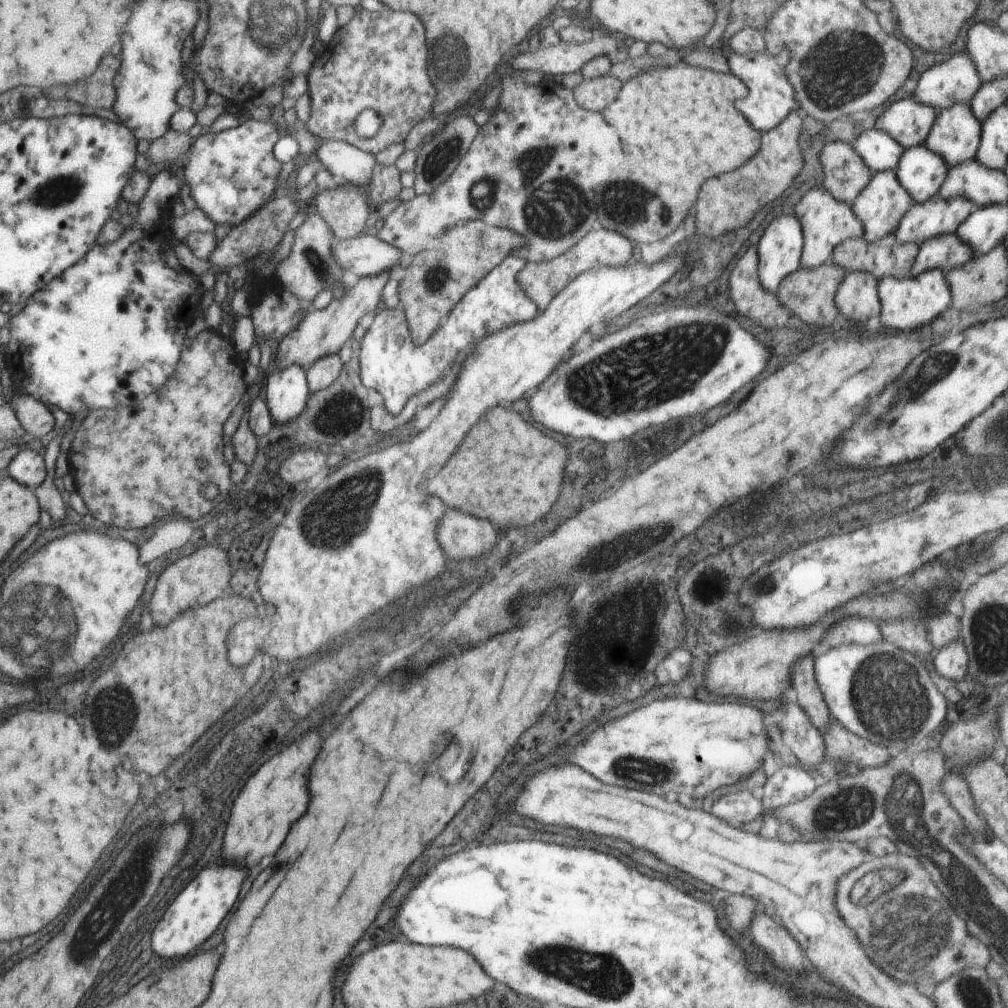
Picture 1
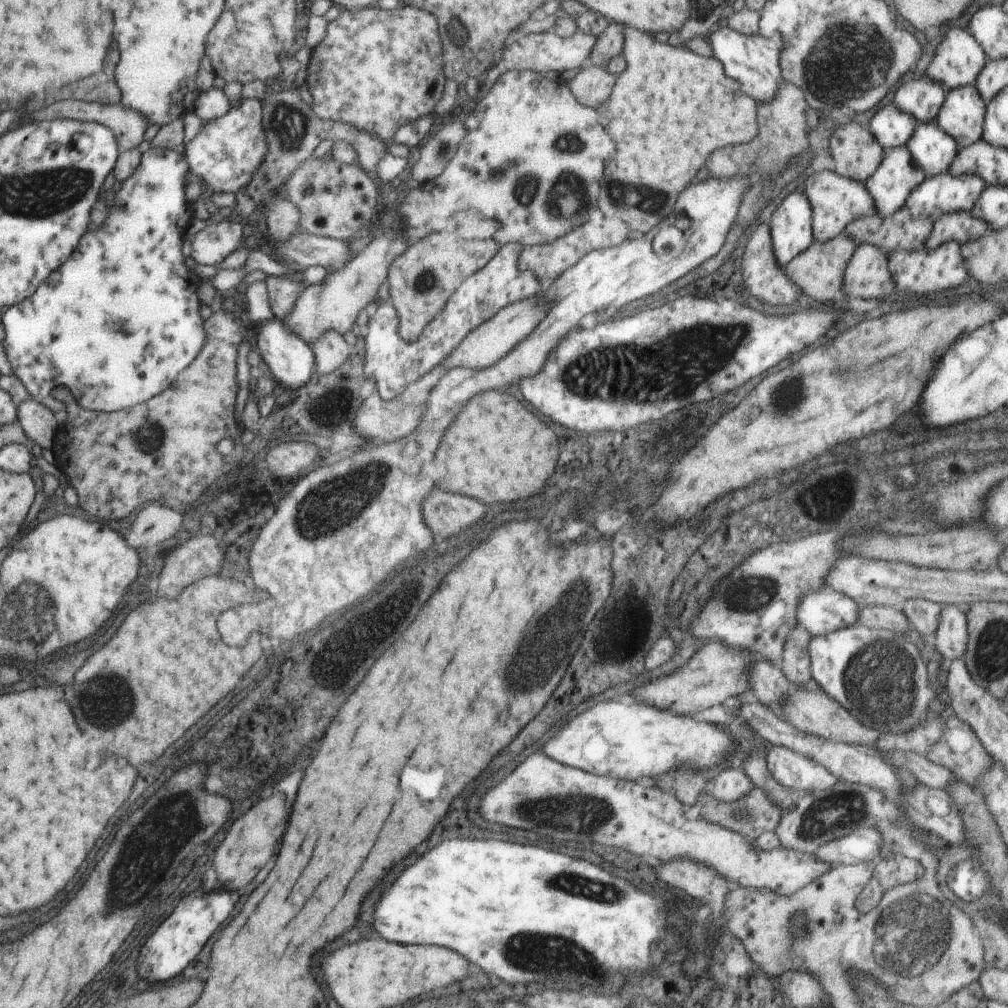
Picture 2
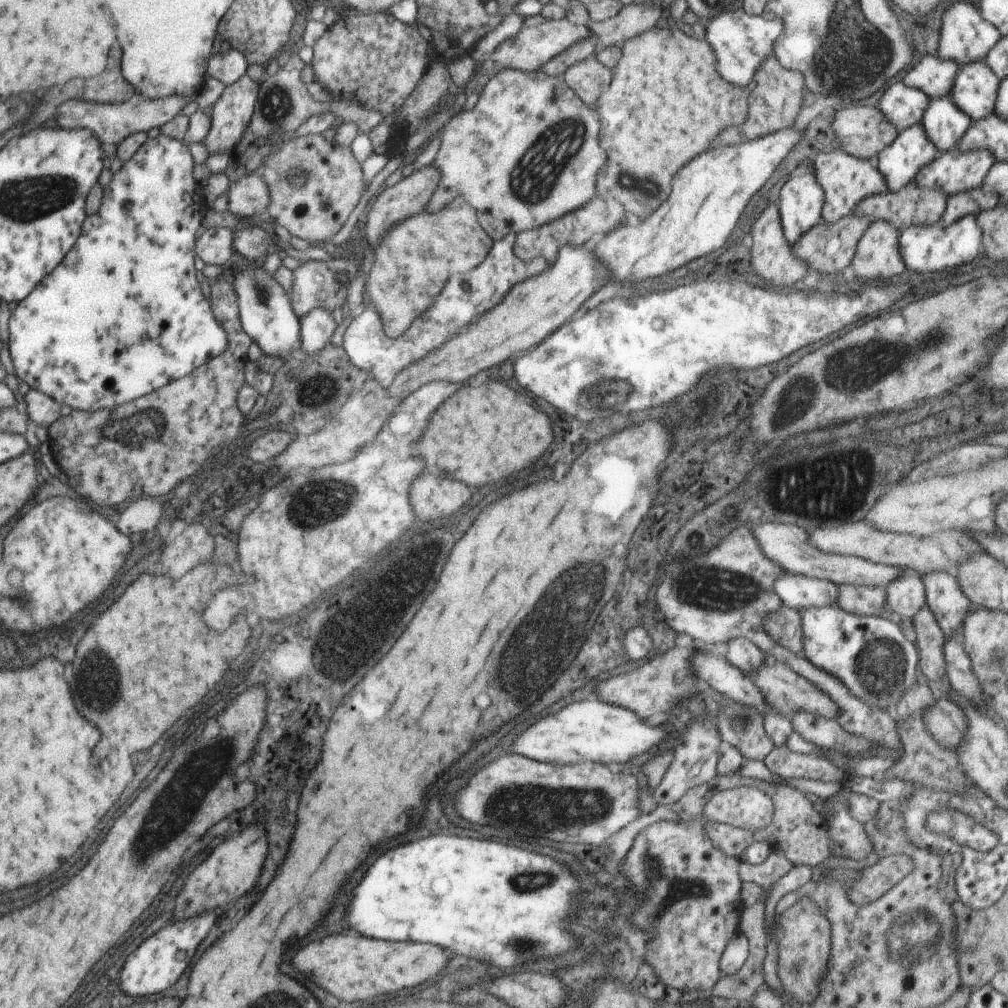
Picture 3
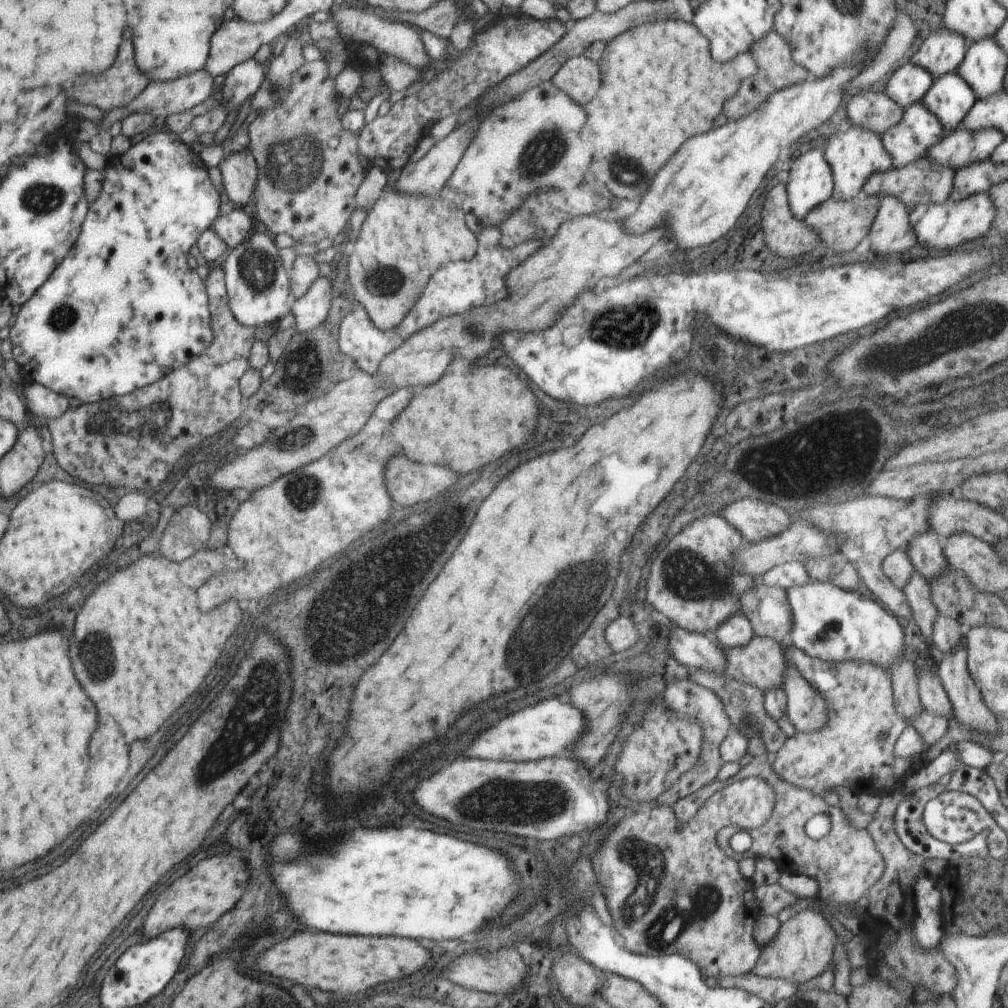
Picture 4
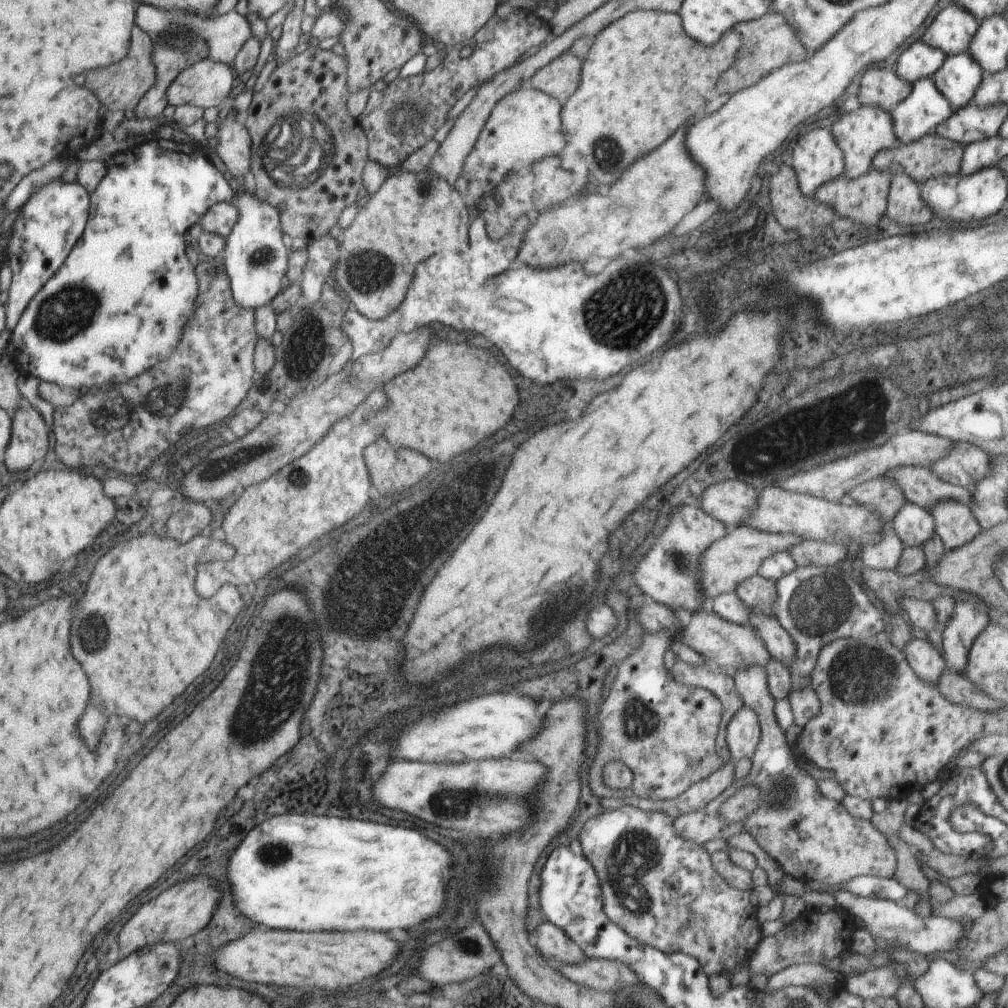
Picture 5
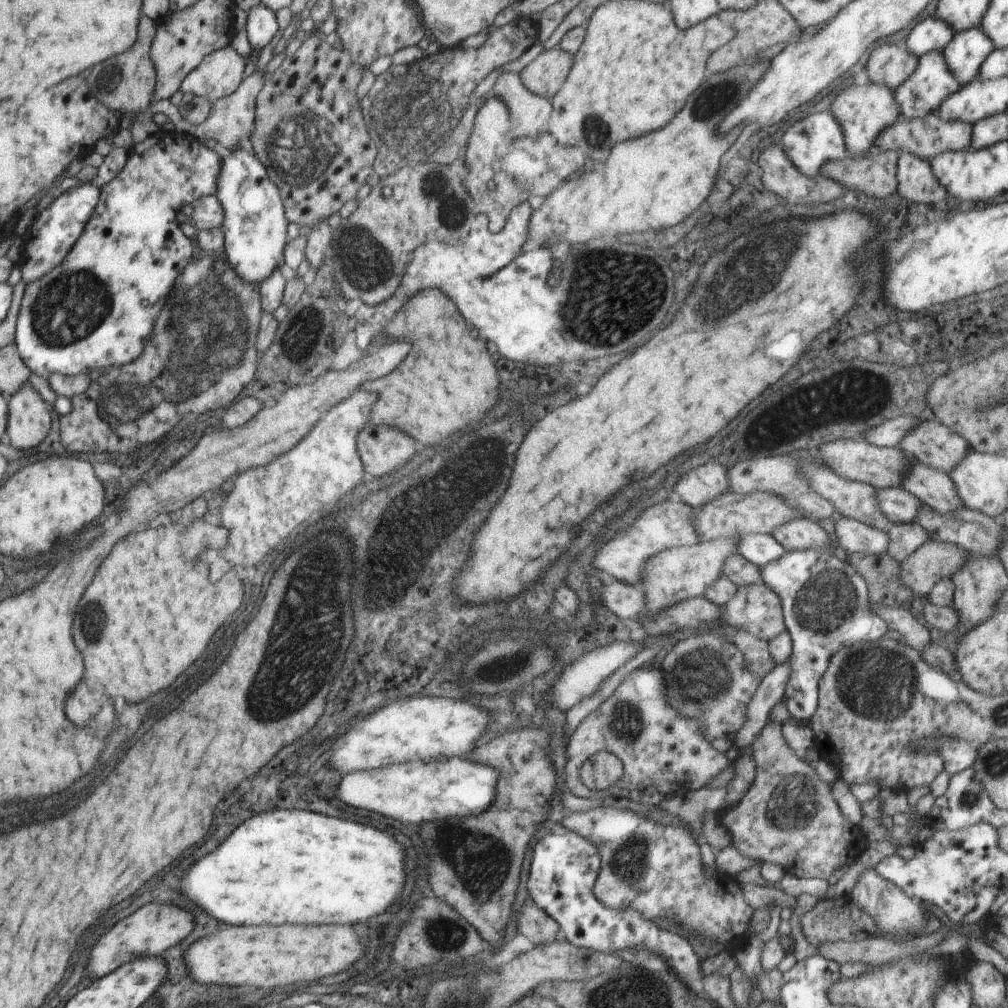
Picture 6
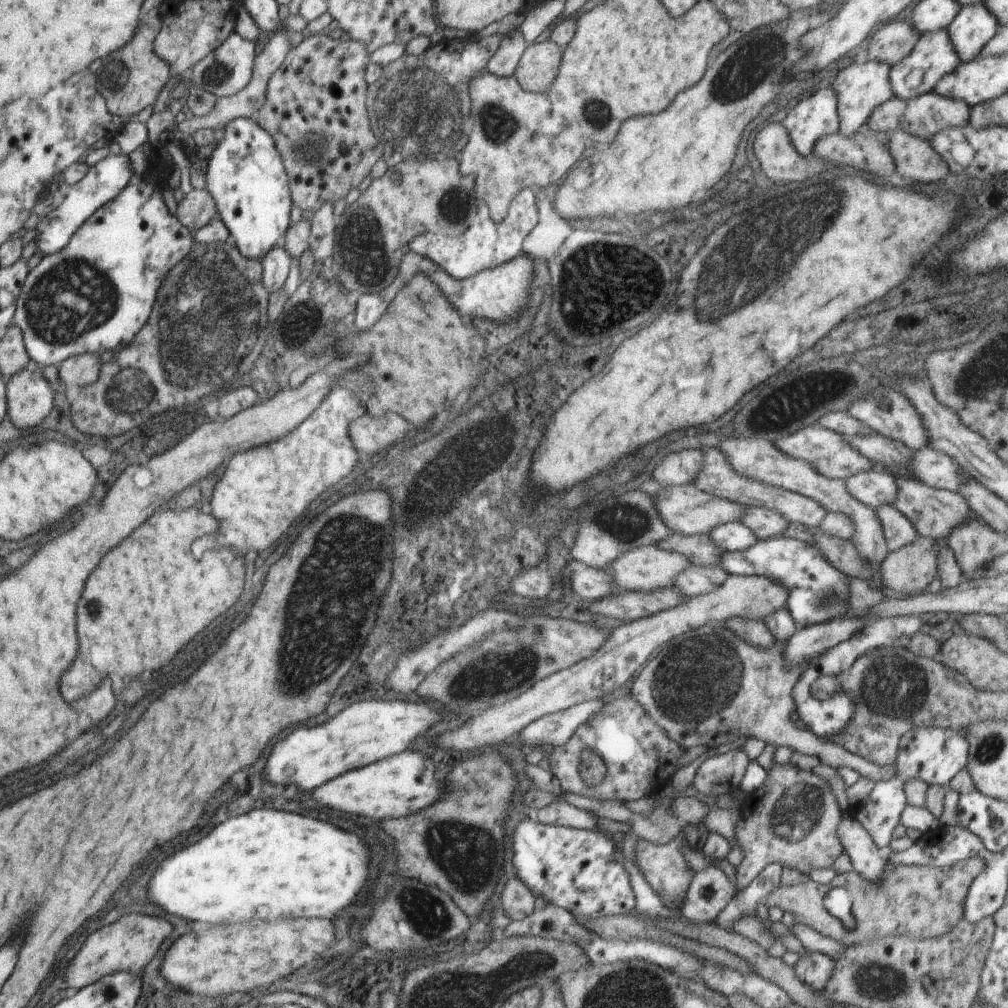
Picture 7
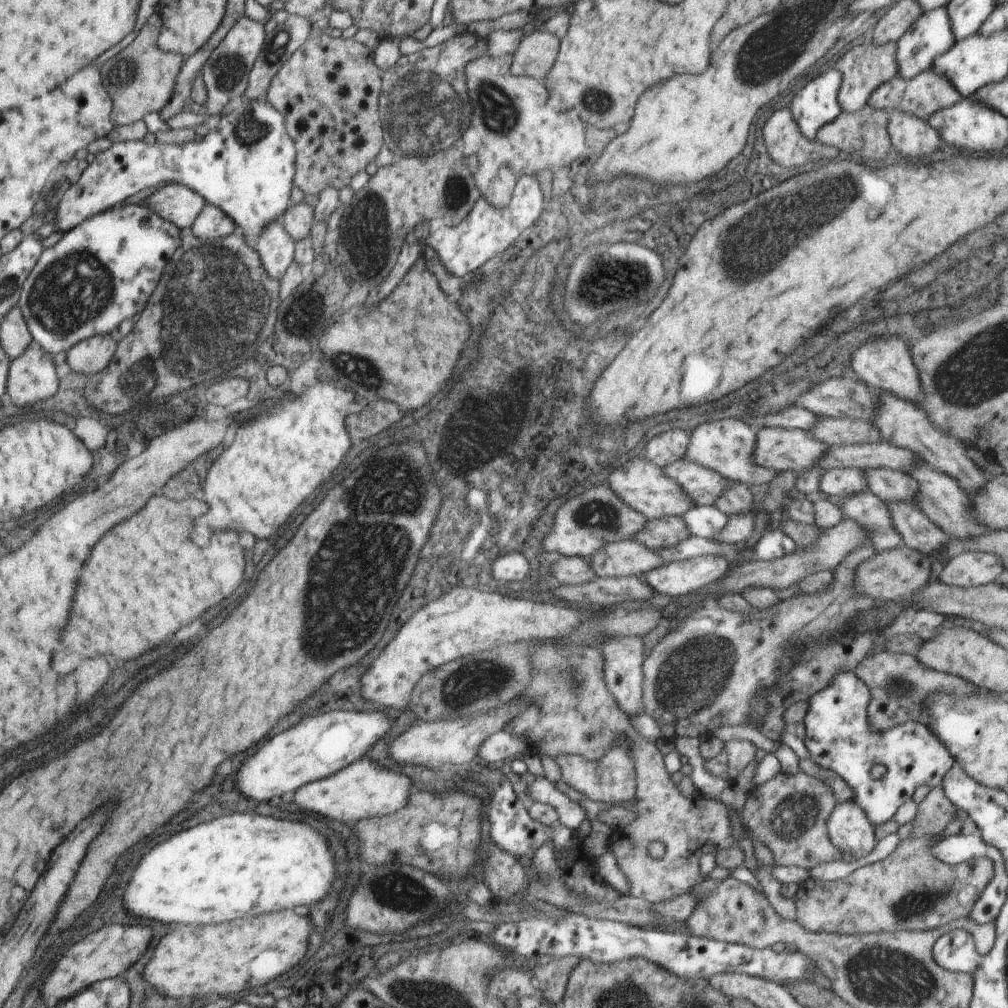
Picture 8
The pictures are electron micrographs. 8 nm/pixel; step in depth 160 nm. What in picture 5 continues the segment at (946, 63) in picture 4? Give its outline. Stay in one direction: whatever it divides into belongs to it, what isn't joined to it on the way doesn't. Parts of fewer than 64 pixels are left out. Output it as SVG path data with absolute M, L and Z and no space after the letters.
M955 2L942 10L920 40L929 47L941 50L946 58L968 52L980 22Z

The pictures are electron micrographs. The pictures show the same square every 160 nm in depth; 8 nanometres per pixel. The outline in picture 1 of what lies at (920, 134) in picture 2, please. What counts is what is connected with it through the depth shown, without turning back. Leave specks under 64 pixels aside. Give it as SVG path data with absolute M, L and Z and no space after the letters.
M918 145L903 152L895 172L898 182L912 197L913 203L922 203L938 195L948 169L941 156L925 145Z

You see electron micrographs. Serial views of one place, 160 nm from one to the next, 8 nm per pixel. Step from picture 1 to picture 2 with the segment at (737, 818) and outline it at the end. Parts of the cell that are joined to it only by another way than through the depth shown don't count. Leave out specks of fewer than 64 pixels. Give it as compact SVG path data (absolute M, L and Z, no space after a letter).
M725 769L713 779L709 791L716 801L722 804L725 802L736 802L744 798L750 789L752 782L745 774L744 770Z

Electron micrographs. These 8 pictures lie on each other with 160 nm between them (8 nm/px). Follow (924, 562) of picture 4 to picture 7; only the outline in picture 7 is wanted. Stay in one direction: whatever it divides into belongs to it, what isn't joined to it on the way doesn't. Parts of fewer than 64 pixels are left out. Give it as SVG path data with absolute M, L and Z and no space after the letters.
M882 470L855 474L845 479L845 483L854 498L874 510L896 502L899 489L896 478Z

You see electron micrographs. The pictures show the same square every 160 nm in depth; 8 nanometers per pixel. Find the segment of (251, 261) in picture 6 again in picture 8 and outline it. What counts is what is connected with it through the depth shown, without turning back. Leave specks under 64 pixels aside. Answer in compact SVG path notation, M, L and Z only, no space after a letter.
M244 99L234 103L228 109L228 114L224 114L218 125L202 137L200 142L193 141L182 145L156 142L148 145L143 140L130 140L113 143L110 149L90 157L89 165L81 177L64 192L61 202L58 202L56 207L56 219L51 228L55 228L54 232L67 233L87 218L122 204L126 198L134 196L143 188L172 182L193 188L209 205L219 208L235 222L238 233L259 237L272 221L280 221L281 216L292 205L290 190L294 185L297 152L285 124L286 118L272 103L264 99Z

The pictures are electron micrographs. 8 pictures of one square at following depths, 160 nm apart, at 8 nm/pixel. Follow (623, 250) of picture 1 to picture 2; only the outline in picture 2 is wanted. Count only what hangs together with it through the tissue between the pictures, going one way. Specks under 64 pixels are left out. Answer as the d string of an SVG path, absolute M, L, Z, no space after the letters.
M595 208L589 220L578 228L573 228L572 232L565 234L560 240L552 241L545 245L531 245L524 247L520 253L517 267L522 271L532 271L542 288L548 286L557 279L565 270L573 267L583 256L590 251L598 251L603 248L614 248L621 245L623 241L629 239L630 229L625 222L610 215L604 215L600 209Z

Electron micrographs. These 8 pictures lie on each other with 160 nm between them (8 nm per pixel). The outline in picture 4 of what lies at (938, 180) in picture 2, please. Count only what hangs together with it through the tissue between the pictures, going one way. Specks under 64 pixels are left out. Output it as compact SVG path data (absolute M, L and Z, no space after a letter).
M963 124L958 126L956 130L945 134L942 140L930 147L925 156L929 159L930 165L938 165L941 167L950 167L956 172L972 163L980 163L988 161L994 149L1002 144L1005 136L998 129L986 129L985 131L972 132Z

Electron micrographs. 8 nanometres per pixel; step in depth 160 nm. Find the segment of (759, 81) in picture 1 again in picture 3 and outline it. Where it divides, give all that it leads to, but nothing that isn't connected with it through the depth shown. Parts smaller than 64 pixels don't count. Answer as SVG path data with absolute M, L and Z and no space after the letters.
M743 8L730 10L709 20L705 27L705 40L715 52L720 76L742 88L752 86L756 71L768 57L774 54L774 41L780 36L783 28L780 18L750 16L743 11Z

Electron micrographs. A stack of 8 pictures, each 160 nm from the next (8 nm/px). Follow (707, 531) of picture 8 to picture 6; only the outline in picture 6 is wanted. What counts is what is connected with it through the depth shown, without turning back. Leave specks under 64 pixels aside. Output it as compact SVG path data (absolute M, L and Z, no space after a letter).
M752 534L740 538L739 554L759 569L763 569L772 561L782 558L788 551L772 535Z

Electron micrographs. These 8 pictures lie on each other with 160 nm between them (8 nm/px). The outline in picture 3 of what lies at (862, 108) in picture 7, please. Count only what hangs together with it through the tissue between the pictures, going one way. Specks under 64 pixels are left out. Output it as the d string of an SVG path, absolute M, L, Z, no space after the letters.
M841 148L836 151L819 153L812 158L815 168L814 174L818 184L823 188L825 196L822 207L822 222L838 222L841 218L851 215L855 206L870 195L886 194L888 192L885 178L876 168L876 161L870 159L857 159L846 154Z

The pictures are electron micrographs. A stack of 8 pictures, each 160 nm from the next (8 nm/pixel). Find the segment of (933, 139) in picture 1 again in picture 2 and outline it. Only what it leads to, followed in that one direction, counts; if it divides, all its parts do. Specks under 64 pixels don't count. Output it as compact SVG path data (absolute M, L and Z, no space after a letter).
M975 84L952 89L946 92L935 121L938 128L955 139L958 150L963 149L981 139L985 106Z

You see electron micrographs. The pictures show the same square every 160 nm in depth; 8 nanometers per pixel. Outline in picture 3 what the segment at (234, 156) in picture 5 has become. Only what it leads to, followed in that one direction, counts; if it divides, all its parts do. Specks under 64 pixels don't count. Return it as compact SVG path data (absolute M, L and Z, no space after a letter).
M261 173L242 177L230 186L228 196L232 213L242 217L266 216L271 196Z

